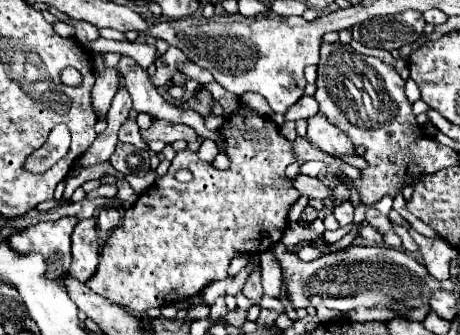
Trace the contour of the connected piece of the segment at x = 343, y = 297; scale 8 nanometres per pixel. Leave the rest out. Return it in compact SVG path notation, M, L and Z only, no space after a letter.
M276 243L270 253L280 263L288 301L294 309L324 305L328 309L348 313L356 307L388 307L396 299L404 299L408 309L416 309L428 305L428 289L440 287L440 283L428 275L422 263L386 245L352 245L346 251L324 255L308 263L300 261L298 255L288 253L284 243Z

